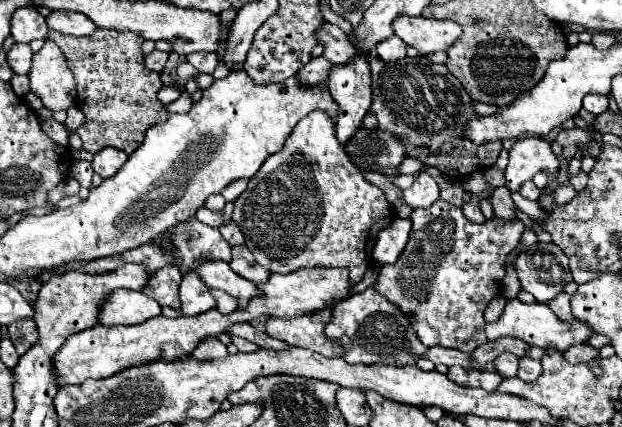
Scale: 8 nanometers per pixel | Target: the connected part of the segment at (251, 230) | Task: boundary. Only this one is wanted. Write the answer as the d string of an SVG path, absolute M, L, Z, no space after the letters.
M311 112L297 126L295 132L287 138L283 150L275 156L269 156L265 164L259 168L257 176L249 180L247 190L235 200L233 222L219 228L221 236L231 244L243 244L253 252L255 260L269 272L295 272L299 268L311 266L331 266L331 268L347 268L351 276L351 284L361 282L365 270L373 264L371 250L375 238L381 228L385 228L391 218L391 206L385 194L367 182L359 168L347 160L343 146L337 140L337 148L329 148L327 144L335 142L335 128L325 112Z

